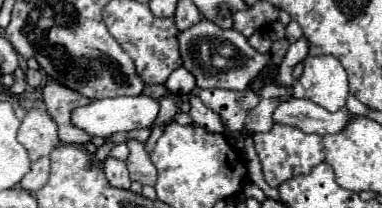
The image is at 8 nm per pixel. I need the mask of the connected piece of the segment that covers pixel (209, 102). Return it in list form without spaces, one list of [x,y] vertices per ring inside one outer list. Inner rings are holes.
[[[196,89],[194,91],[202,103],[220,115],[222,123],[228,129],[228,143],[236,145],[244,129],[246,115],[254,109],[260,101],[260,95],[252,89],[246,91],[226,91],[226,89]]]

